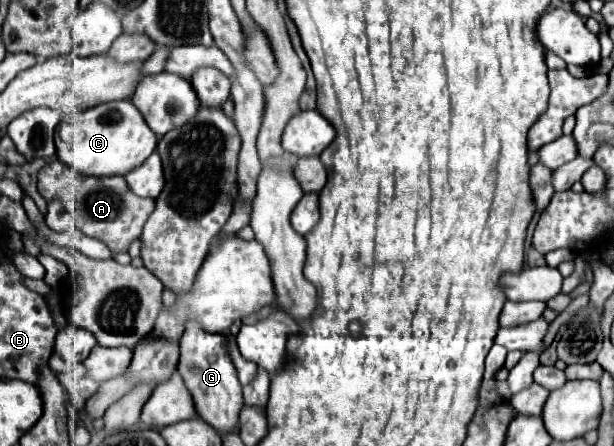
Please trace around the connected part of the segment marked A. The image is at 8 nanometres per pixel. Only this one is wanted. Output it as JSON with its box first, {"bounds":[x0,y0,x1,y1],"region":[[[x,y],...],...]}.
{"bounds":[39,160,155,252],"region":[[[59,160],[43,166],[39,170],[39,192],[45,200],[49,198],[73,198],[77,202],[77,228],[109,246],[111,252],[127,252],[131,242],[141,236],[143,224],[147,222],[149,214],[155,210],[153,198],[141,198],[133,194],[123,176],[83,176]]]}

